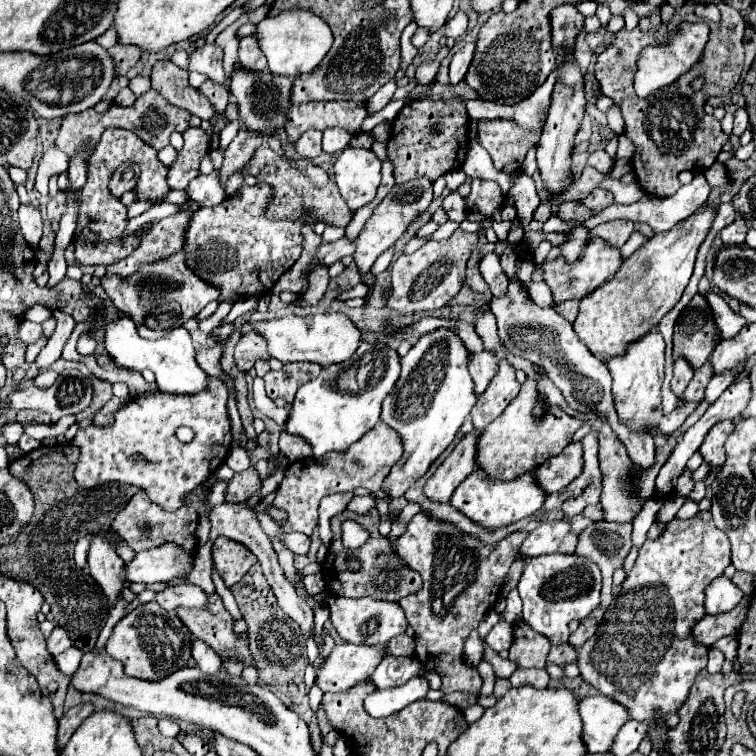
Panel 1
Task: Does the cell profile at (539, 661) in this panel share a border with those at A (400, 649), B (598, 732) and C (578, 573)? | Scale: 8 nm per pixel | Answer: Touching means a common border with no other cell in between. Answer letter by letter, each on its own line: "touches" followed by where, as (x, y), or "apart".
A: apart
B: apart
C: touches (537, 631)

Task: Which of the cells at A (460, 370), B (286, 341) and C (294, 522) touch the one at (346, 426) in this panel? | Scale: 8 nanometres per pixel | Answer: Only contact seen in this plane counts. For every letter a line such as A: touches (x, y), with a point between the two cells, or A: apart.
A: touches (392, 390)
B: touches (348, 358)
C: touches (351, 443)

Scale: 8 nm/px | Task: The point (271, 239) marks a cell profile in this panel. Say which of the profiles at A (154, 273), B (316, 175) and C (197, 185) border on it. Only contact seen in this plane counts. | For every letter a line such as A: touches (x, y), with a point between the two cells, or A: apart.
A: touches (201, 276)
B: touches (269, 203)
C: touches (214, 206)

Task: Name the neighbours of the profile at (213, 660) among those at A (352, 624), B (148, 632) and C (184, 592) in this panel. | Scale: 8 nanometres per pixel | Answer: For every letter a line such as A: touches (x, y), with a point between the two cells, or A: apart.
A: apart
B: touches (190, 647)
C: apart

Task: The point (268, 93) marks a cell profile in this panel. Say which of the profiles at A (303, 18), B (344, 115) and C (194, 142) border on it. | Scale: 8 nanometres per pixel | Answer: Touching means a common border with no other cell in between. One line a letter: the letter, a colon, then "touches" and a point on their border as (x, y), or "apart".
A: touches (279, 74)
B: touches (286, 116)
C: apart

